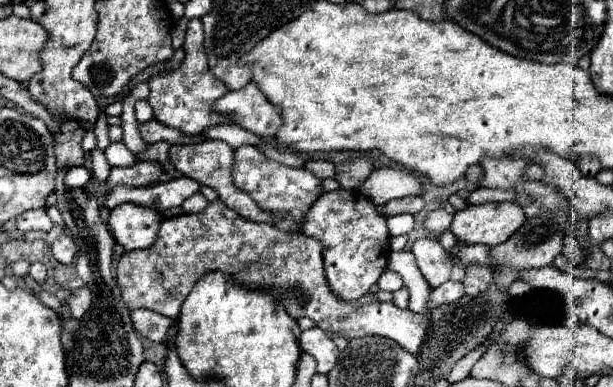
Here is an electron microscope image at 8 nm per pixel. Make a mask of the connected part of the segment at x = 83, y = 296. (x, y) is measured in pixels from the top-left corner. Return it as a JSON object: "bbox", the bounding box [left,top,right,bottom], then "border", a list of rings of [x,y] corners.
{"bbox":[67,288,91,318],"border":[[[89,288],[73,290],[69,300],[67,300],[67,306],[69,306],[69,314],[73,318],[81,318],[91,306],[91,292],[89,292]]]}

